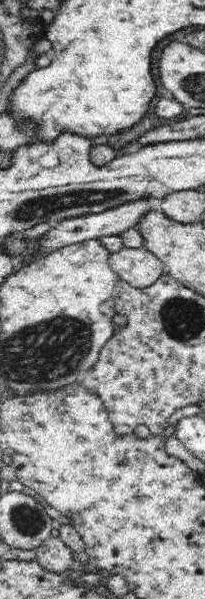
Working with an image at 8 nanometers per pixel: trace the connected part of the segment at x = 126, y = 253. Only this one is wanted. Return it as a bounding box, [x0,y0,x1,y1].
[109,247,164,288]

